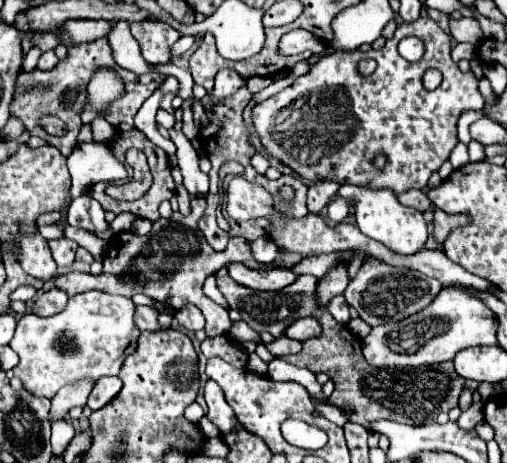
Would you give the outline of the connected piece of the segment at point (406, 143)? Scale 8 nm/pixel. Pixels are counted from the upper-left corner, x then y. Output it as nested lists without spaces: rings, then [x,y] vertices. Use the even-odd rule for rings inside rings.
[[[418,18],[412,24],[400,24],[396,36],[386,40],[386,46],[378,52],[356,50],[324,56],[304,76],[298,76],[288,88],[252,108],[252,122],[256,134],[270,156],[290,166],[304,180],[310,182],[334,180],[338,184],[352,182],[388,186],[398,194],[412,188],[422,190],[426,188],[430,174],[438,170],[444,160],[448,160],[452,148],[458,142],[456,136],[458,116],[464,110],[480,110],[484,104],[484,98],[478,92],[478,80],[472,76],[472,72],[462,74],[458,70],[458,66],[450,60],[450,50],[452,50],[450,36],[444,34],[442,28],[432,18]],[[406,36],[422,38],[422,42],[426,44],[424,58],[416,64],[406,62],[396,50],[398,42]],[[366,58],[374,58],[378,62],[378,68],[370,76],[358,72],[358,62]],[[428,68],[440,68],[440,72],[444,74],[442,84],[436,90],[426,90],[422,84],[422,76]],[[376,152],[384,152],[388,156],[388,162],[382,170],[372,166],[372,158]]]

